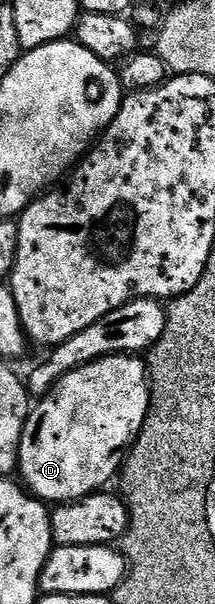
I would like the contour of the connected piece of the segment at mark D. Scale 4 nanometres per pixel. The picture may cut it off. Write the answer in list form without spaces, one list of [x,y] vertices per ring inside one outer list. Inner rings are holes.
[[[135,354],[106,355],[62,376],[24,419],[18,464],[23,486],[48,505],[74,503],[107,488],[146,421],[151,396],[145,360]]]

